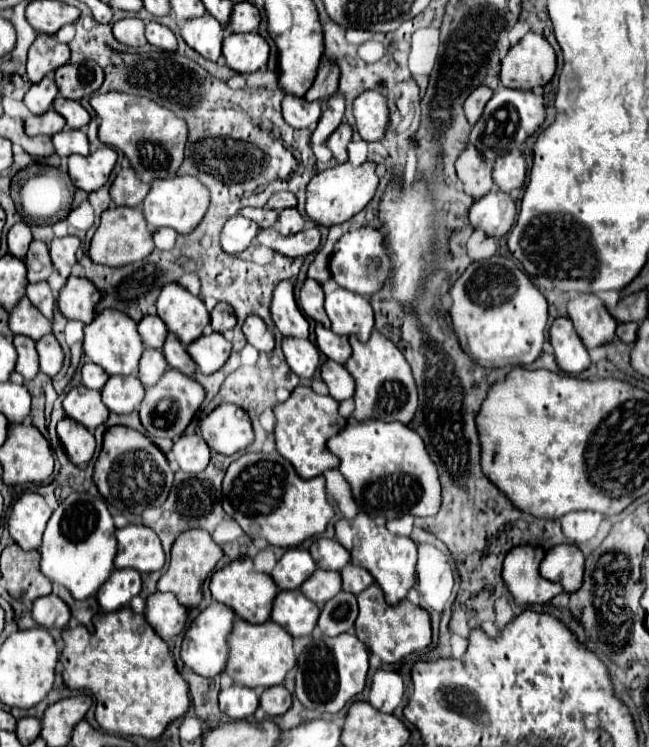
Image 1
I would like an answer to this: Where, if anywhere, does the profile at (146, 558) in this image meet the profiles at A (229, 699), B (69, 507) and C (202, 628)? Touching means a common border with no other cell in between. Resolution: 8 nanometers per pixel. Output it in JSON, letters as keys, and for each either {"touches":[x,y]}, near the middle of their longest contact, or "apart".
{"A":"apart","B":{"touches":[116,547]},"C":"apart"}

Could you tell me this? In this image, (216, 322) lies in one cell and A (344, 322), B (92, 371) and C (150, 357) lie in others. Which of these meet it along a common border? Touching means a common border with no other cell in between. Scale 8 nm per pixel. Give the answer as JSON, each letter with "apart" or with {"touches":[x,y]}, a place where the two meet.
{"A":"apart","B":"apart","C":"apart"}

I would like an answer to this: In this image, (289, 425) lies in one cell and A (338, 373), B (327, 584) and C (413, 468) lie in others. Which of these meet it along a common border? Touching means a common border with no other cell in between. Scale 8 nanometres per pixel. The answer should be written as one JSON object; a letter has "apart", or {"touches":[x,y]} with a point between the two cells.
{"A":{"touches":[333,398]},"B":"apart","C":{"touches":[330,450]}}

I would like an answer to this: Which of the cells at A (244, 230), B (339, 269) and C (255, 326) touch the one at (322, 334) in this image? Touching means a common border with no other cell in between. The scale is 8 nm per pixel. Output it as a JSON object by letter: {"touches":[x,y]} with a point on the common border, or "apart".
{"A":"apart","B":"apart","C":"apart"}

